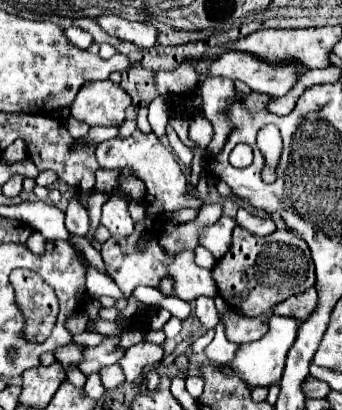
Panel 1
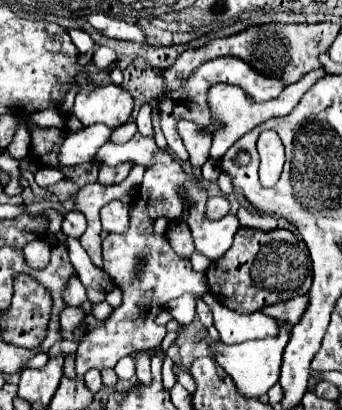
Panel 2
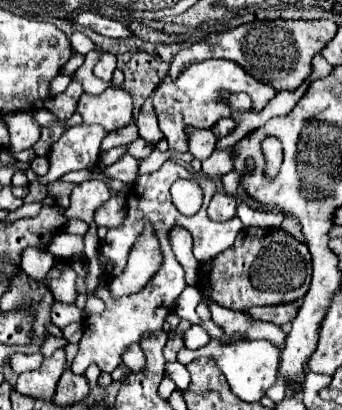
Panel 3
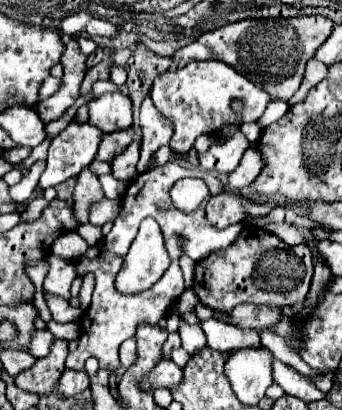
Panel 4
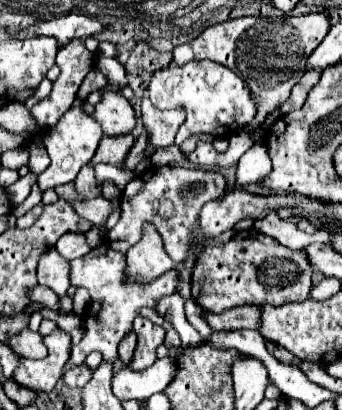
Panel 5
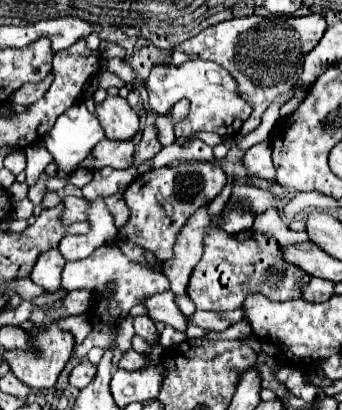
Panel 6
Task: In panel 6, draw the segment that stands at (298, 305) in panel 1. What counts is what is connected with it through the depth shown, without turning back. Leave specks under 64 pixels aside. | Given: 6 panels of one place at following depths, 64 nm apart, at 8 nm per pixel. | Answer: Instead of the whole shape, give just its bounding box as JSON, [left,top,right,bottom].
[186,310,244,332]

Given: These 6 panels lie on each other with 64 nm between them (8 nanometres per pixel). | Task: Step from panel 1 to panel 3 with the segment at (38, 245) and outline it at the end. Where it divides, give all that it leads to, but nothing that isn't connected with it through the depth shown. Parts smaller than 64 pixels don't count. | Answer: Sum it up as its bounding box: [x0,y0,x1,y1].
[20,248,54,284]

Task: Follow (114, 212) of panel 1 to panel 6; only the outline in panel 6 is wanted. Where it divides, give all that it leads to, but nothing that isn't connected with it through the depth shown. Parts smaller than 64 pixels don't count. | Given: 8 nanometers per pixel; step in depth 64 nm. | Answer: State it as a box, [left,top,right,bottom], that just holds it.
[60,196,88,224]

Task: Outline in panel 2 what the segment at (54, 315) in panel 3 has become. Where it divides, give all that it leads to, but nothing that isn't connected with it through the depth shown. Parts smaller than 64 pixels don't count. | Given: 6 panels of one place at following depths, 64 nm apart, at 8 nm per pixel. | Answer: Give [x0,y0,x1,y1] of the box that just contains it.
[60,306,84,332]

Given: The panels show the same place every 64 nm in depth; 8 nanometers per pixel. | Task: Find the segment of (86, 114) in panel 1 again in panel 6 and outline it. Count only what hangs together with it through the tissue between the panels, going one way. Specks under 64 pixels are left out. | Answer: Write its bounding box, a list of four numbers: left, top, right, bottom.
[96,94,140,140]

